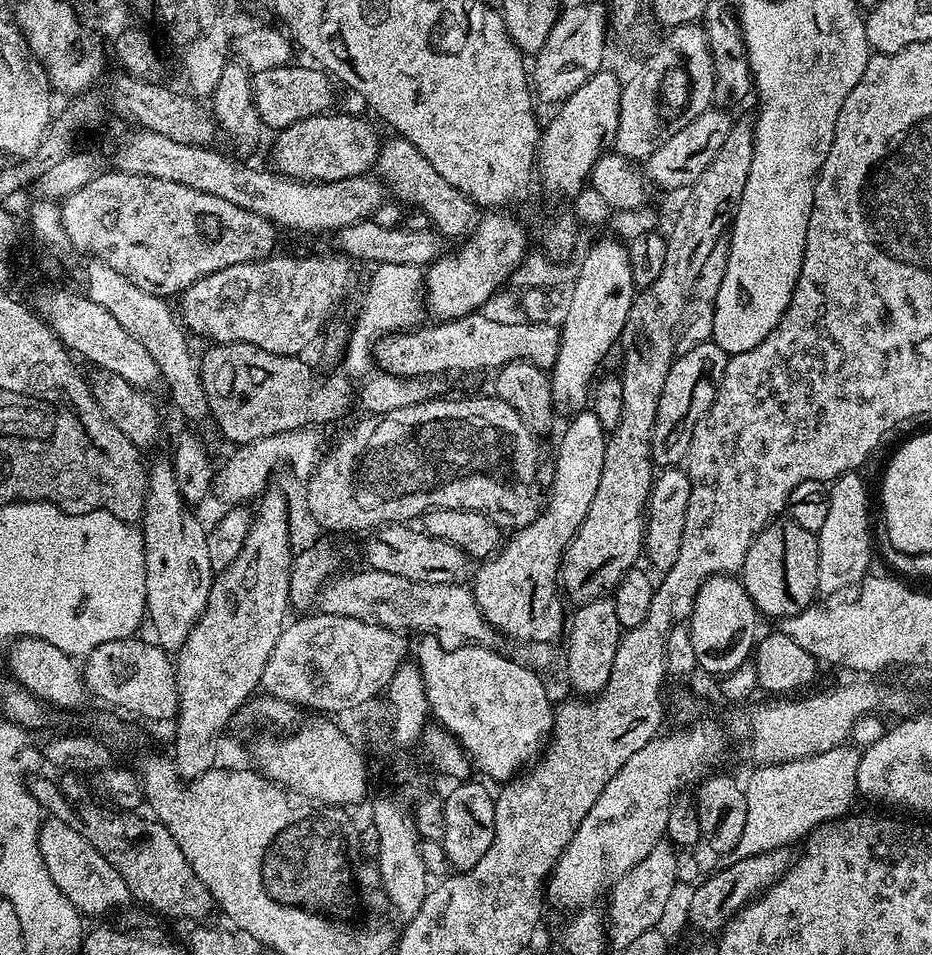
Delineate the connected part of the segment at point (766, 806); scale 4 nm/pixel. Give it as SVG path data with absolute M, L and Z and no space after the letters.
M852 746L831 748L822 754L807 756L801 760L791 760L781 764L765 764L755 769L756 773L746 780L746 830L738 842L735 855L750 858L770 850L795 845L795 840L803 841L822 824L835 822L853 811L852 803L858 800L858 762L860 752Z

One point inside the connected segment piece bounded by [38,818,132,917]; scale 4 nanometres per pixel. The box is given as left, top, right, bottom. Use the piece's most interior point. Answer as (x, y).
(91, 885)

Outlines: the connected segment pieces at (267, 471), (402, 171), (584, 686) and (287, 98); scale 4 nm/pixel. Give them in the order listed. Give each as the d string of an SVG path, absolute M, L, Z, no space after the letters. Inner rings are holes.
M312 426L292 429L289 432L274 434L273 437L260 438L249 444L241 444L233 447L231 449L233 452L229 454L228 461L221 468L218 468L218 471L215 473L214 496L217 496L224 503L224 506L240 506L246 502L243 500L249 500L249 502L255 501L269 487L270 481L268 479L275 474L276 468L289 468L300 479L300 482L307 481L312 471L315 470L317 464L322 459L320 447L323 446L324 440L316 432L319 431Z
M385 139L381 143L376 158L374 172L380 184L389 193L392 191L398 199L413 204L441 236L467 237L478 219L477 205L473 204L470 198L466 198L462 190L454 190L454 186L450 186L450 182L446 182L446 178L442 178L442 174L438 174L438 170L430 166L430 162L426 162L424 155L409 140L391 139L388 141Z
M601 598L598 600L592 600L590 603L579 605L574 611L575 614L572 618L569 619L568 627L566 630L566 640L568 636L568 646L566 648L566 652L568 654L568 684L573 688L575 695L580 698L595 698L600 695L600 691L604 689L606 686L606 678L610 676L610 666L614 666L614 653L617 650L618 642L620 641L620 637L622 635L622 629L620 627L620 623L618 622L618 616L614 613L614 606L609 599Z
M287 64L253 73L252 97L259 111L261 123L268 129L279 132L300 119L327 113L334 96L333 81L323 69L311 66ZM332 83L332 84L331 84Z

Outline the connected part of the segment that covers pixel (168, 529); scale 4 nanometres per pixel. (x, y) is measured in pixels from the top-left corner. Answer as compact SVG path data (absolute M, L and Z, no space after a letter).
M164 458L147 469L148 493L144 503L142 517L142 535L144 537L144 561L146 562L146 620L152 623L155 643L169 654L179 653L186 642L190 630L198 622L202 610L206 610L206 602L210 598L210 590L214 573L211 568L209 551L207 550L206 525L189 510L178 490L176 475L172 469L171 459Z

